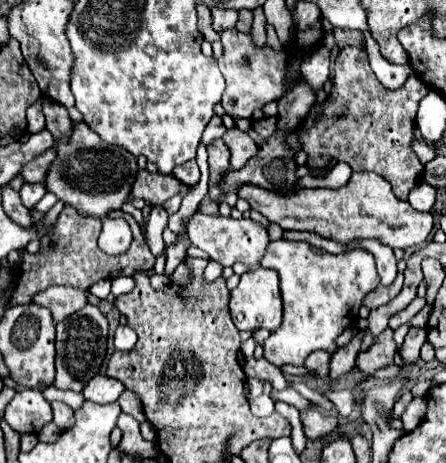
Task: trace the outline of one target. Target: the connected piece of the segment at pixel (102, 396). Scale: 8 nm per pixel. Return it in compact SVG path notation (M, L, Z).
M95 376L89 380L89 384L85 386L85 400L91 400L95 404L109 404L115 402L121 394L123 394L125 386L109 376Z

